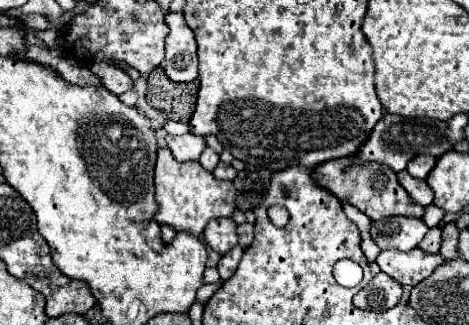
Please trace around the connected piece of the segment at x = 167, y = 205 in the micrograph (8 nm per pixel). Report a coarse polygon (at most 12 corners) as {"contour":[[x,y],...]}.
{"contour":[[158,151],[154,215],[200,237],[232,215],[232,181]]}

